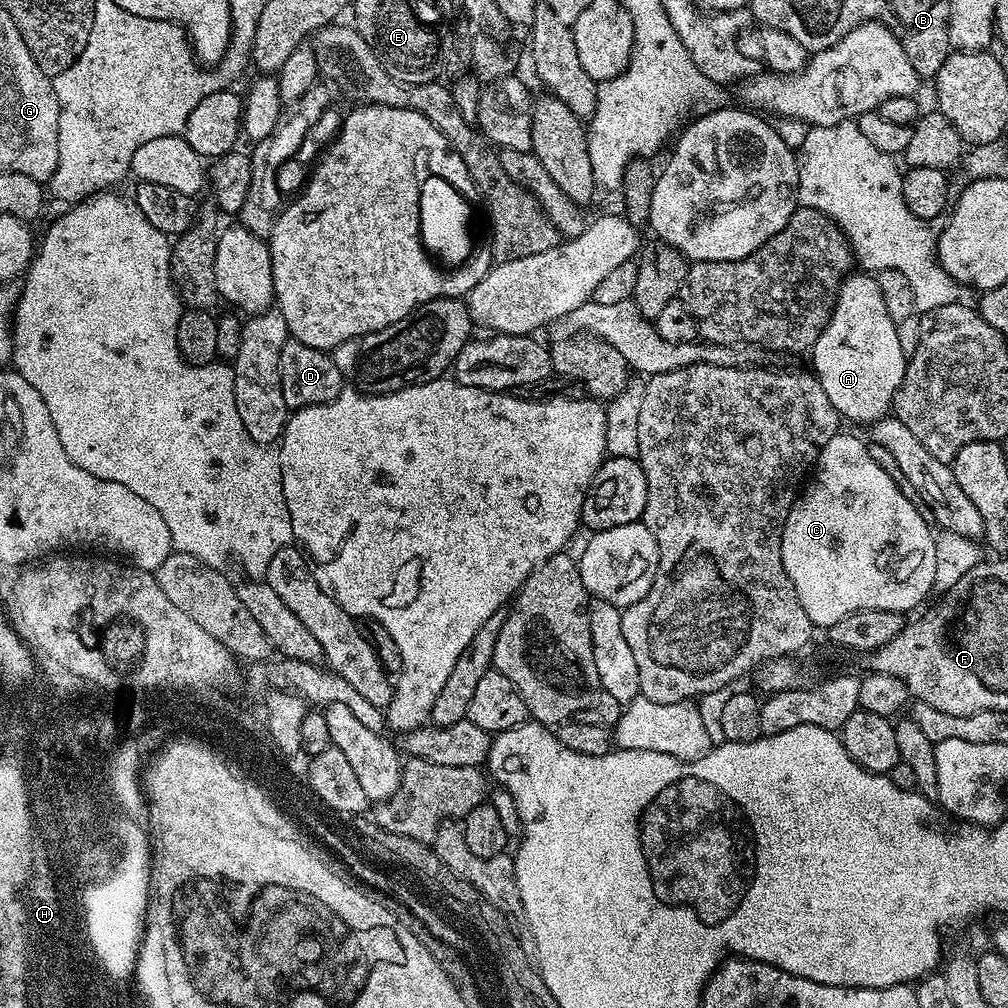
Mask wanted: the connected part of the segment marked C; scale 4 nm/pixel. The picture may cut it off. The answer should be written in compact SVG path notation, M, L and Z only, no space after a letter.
M829 435L825 439L824 446L820 450L820 456L815 462L814 471L810 476L811 480L812 485L808 489L805 487L797 495L792 508L788 511L788 517L782 522L780 529L780 549L782 550L782 562L784 563L786 574L790 578L790 582L794 586L794 590L798 594L798 598L802 602L802 606L812 620L813 625L820 626L821 624L821 626L827 626L833 624L842 618L846 618L846 614L860 612L863 608L877 608L878 610L886 610L887 612L908 614L911 608L918 607L927 598L928 591L932 592L934 588L935 546L937 537L934 533L932 534L933 529L929 524L922 522L922 517L918 515L918 510L914 510L914 506L910 506L910 502L906 502L906 498L902 498L902 494L898 490L894 478L890 478L890 474L886 474L886 470L882 470L882 466L878 466L878 462L874 462L874 458L870 458L868 444L865 441L860 441L856 436L831 437Z

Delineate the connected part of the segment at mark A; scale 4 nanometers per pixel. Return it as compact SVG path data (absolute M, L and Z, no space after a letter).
M849 274L840 284L836 293L836 305L832 307L832 317L816 343L810 349L812 368L818 383L826 394L831 411L842 412L848 419L871 426L889 415L892 400L904 377L906 357L898 342L897 321L886 314L886 302L882 302L882 290L878 290L876 276L872 274Z

